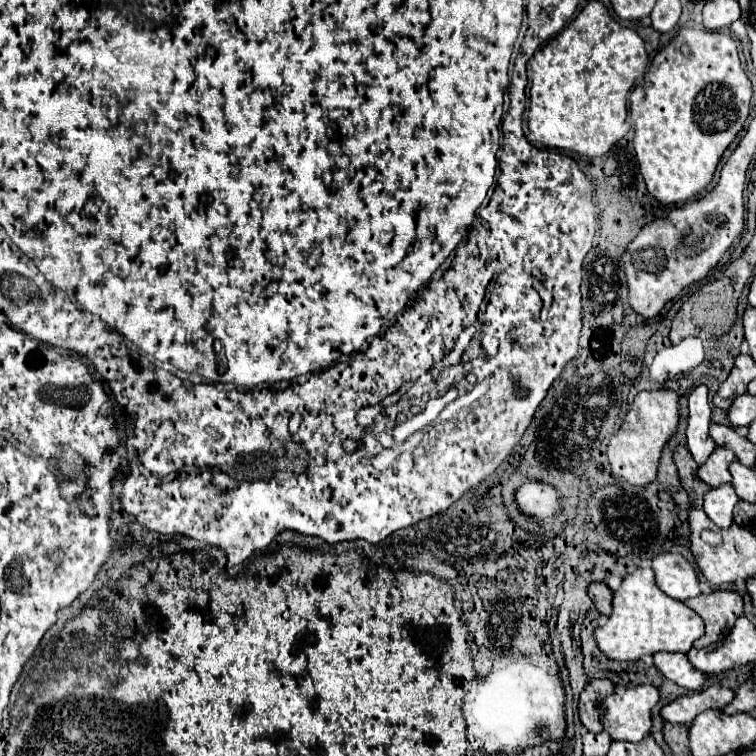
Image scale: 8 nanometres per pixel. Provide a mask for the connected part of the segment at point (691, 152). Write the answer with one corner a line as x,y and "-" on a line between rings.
682,28
672,42
654,56
644,80
630,94
630,118
636,128
634,148
648,192
662,204
680,204
706,190
724,150
734,142
748,120
750,100
752,82
738,58
736,38
720,30

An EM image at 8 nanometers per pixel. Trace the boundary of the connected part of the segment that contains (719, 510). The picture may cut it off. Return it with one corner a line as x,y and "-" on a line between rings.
722,484
718,488
712,488
704,496
704,512
708,518
720,526
730,528
734,524
734,506
738,504
738,496
734,494
734,488
730,484

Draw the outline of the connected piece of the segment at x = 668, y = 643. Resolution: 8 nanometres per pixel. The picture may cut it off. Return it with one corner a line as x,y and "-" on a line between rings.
650,566
638,568
628,574
622,586
614,592
614,610
608,622
594,630
594,638
598,648
610,658
618,662
636,662
646,654
656,654
660,650
668,652
684,652
692,648
694,640
702,638
704,626
702,618
694,614
684,602
672,600
670,596
658,590
654,570

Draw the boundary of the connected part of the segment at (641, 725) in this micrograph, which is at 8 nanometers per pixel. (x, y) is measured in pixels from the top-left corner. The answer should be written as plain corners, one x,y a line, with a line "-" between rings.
652,684
634,686
620,692
614,692
602,702
602,724
604,730
612,736
612,740
626,740
626,742
642,742
650,734
652,728
652,708
660,702
660,692

